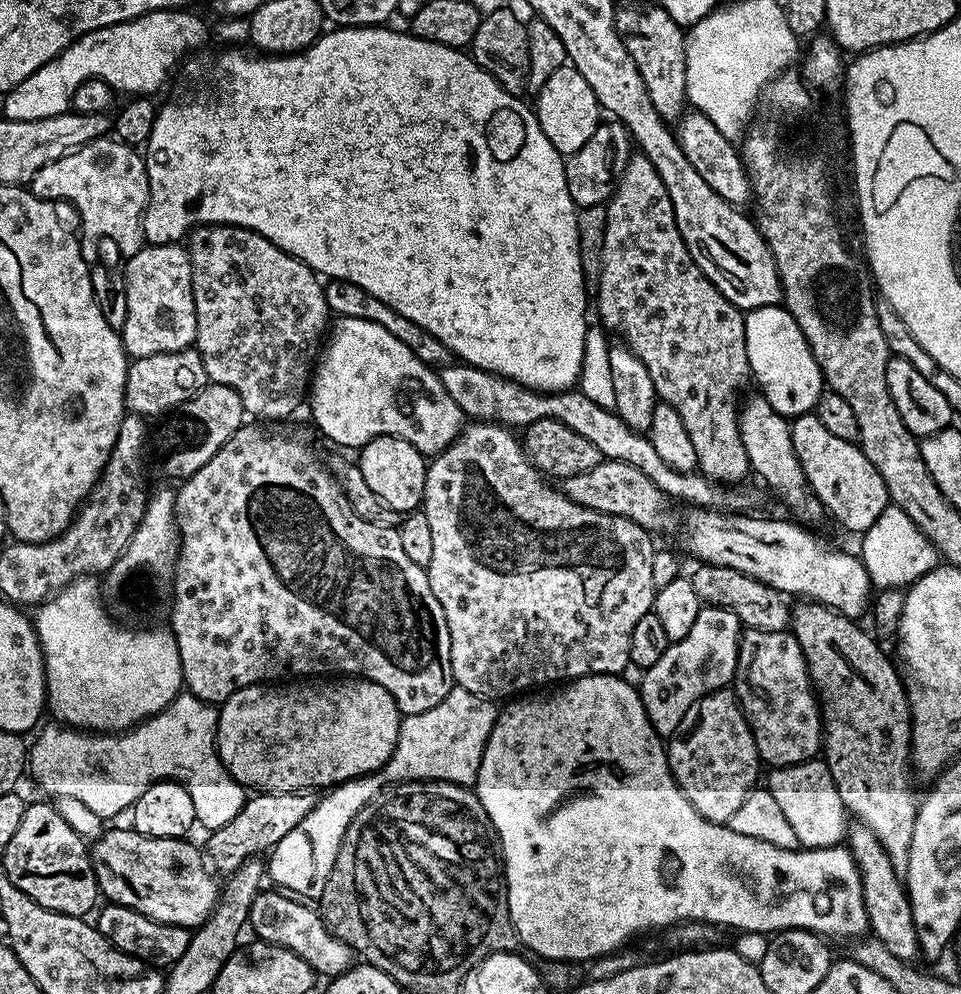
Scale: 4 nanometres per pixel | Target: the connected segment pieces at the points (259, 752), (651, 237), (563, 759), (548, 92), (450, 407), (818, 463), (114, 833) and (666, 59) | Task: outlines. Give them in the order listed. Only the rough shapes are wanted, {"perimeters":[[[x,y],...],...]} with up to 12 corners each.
{"perimeters":[[[363,678],[240,688],[216,749],[245,789],[382,767],[402,714]],[[658,170],[607,205],[599,323],[709,480],[750,476],[744,312],[698,270]],[[639,691],[497,715],[474,791],[521,945],[685,920],[863,937],[847,847],[702,818]],[[571,64],[536,93],[542,132],[560,155],[586,144],[602,116]],[[333,321],[312,416],[353,450],[375,437],[431,458],[464,415],[385,327]],[[814,414],[790,427],[808,487],[848,532],[890,501],[859,443]],[[109,827],[90,848],[99,895],[199,928],[218,880],[184,838]],[[655,3],[617,7],[654,110],[679,120],[685,29]]]}

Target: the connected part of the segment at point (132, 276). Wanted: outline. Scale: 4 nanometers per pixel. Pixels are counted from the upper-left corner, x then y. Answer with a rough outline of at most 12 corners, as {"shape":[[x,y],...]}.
{"shape":[[183,243],[123,261],[132,358],[196,343]]}

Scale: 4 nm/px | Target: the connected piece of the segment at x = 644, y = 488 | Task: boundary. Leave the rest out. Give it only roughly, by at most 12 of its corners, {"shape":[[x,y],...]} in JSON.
{"shape":[[601,459],[562,481],[578,506],[649,534],[672,524],[670,497],[638,466]]}

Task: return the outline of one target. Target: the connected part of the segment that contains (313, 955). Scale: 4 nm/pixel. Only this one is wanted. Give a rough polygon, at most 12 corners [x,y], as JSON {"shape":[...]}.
{"shape":[[261,891],[250,928],[294,950],[321,977],[341,976],[354,953],[315,907]]}

